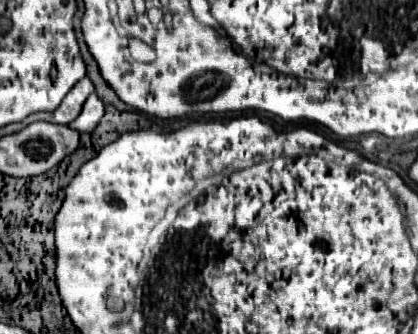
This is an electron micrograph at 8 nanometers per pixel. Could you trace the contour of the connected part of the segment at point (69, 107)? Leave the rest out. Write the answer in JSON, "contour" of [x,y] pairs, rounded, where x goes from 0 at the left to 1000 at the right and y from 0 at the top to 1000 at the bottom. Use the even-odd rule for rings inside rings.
{"contour":[[[196,234],[196,240],[163,275],[158,299],[153,299],[129,335],[120,335],[120,341],[110,341],[110,347],[105,347],[105,341],[100,341],[100,347],[81,341],[81,347],[62,353],[57,365],[48,365],[48,371],[38,377],[38,389],[53,389],[57,377],[67,377],[72,365],[81,365],[86,353],[110,353],[110,359],[120,359],[120,365],[129,365],[129,371],[167,371],[167,365],[191,341],[206,293],[211,293],[220,275],[225,275],[225,251],[215,246],[215,234]]]}

